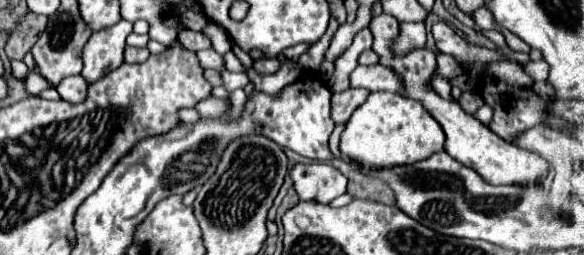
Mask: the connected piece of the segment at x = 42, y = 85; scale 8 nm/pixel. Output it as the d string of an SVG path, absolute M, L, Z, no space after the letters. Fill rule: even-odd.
M37 70L27 74L25 86L27 86L27 92L29 92L29 94L33 94L33 96L41 94L41 92L43 92L43 90L47 90L47 88L53 88L53 84L49 84L43 76L37 76Z

